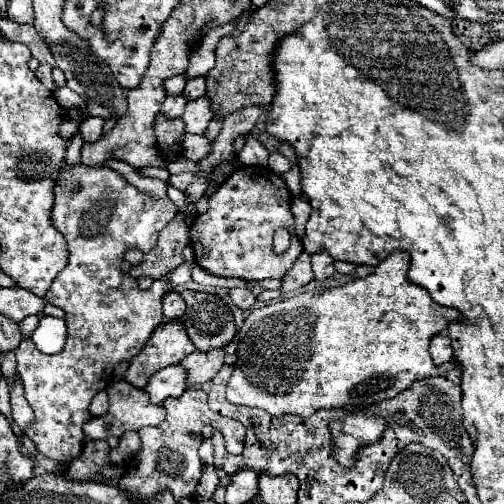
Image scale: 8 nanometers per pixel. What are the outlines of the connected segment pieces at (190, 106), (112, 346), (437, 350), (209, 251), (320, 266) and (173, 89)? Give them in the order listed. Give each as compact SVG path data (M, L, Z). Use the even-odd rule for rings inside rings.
M201 97L201 99L195 99L195 101L189 101L187 103L185 113L181 115L187 133L203 135L207 131L207 125L213 119L211 103L207 103L207 101L209 101L207 97Z
M63 163L55 179L55 203L51 209L51 225L63 233L69 247L69 263L51 287L47 289L47 301L65 311L67 323L67 343L59 355L41 355L29 338L24 338L15 351L17 373L25 385L25 399L35 413L31 427L23 429L39 453L59 463L69 463L77 459L83 449L83 425L91 419L89 403L91 399L109 387L113 367L121 361L133 359L149 341L153 329L163 321L161 307L153 307L153 291L141 291L131 275L121 271L123 253L127 249L139 249L149 253L157 245L161 229L175 217L175 205L169 197L147 199L141 191L135 191L119 173L109 167L87 167L83 163L67 167Z
M437 335L431 339L431 357L435 365L443 365L453 359L453 349L451 349L451 339L447 335Z
M237 167L211 195L209 211L191 225L191 247L197 265L221 277L243 277L247 281L281 279L303 251L299 237L293 233L289 207L291 193L277 173L269 167ZM279 227L291 233L291 245L281 255L273 251L273 233Z
M325 251L311 255L311 265L313 265L313 275L315 275L317 281L329 279L329 277L333 277L333 273L335 273L333 259L331 259L331 255L325 253Z
M175 75L171 79L167 79L167 85L165 85L165 93L167 95L181 95L183 87L185 87L185 75Z

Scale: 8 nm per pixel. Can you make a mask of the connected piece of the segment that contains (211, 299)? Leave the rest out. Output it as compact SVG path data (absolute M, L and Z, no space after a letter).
M183 291L187 303L183 325L199 351L225 347L235 337L235 321L229 305L211 293Z

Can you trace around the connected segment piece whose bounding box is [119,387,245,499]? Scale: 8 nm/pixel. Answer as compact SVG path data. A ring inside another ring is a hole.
M189 387L181 397L167 399L163 407L167 409L167 419L157 427L143 427L139 431L141 451L129 461L125 479L119 481L119 487L133 497L141 495L143 499L151 499L155 493L163 489L169 489L175 499L195 495L195 487L199 483L203 469L203 463L197 455L197 449L201 445L199 433L203 425L211 425L215 431L223 433L227 453L231 455L243 453L245 427L237 420L215 415L207 405L207 393L203 389Z

